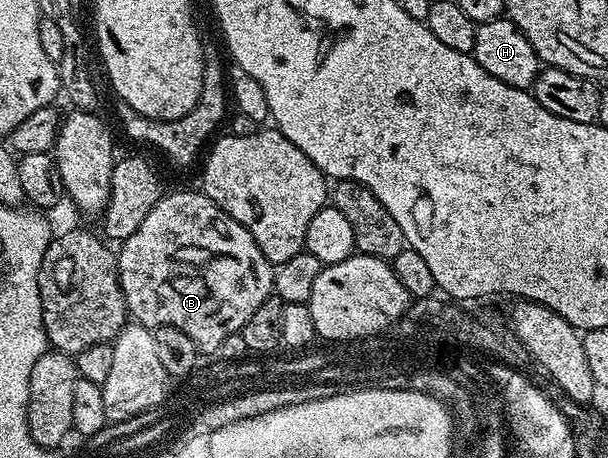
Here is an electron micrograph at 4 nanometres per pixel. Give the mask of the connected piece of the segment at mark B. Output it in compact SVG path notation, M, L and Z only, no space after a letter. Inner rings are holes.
M199 190L160 195L141 226L118 245L117 263L130 319L152 330L166 324L177 326L204 353L214 353L225 338L234 332L242 333L245 322L253 318L253 310L272 295L275 287L275 268L261 254L257 242L253 242L253 234Z

